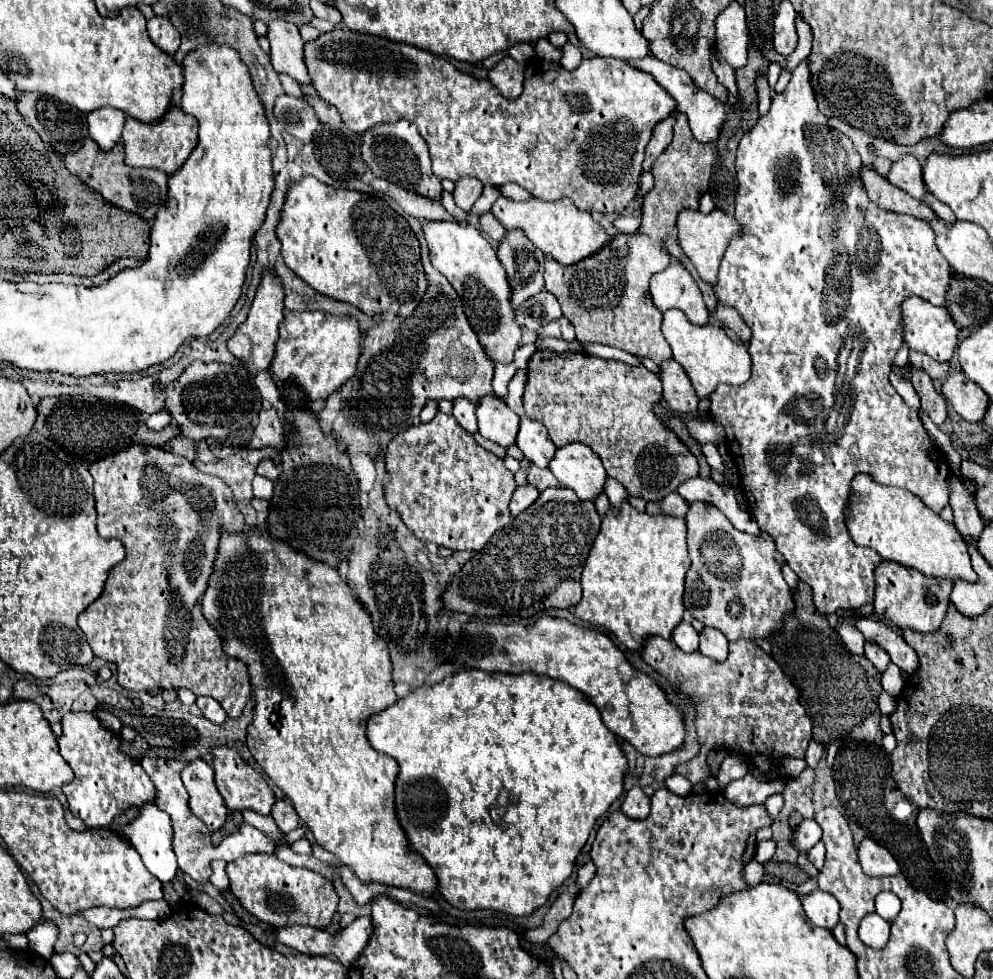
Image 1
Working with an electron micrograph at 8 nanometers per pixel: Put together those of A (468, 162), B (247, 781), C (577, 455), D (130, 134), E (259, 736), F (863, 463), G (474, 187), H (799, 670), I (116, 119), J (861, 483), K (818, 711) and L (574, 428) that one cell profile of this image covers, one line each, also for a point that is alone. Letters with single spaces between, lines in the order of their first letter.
A
B
C
D
E
F
G
H K
I
J
L

